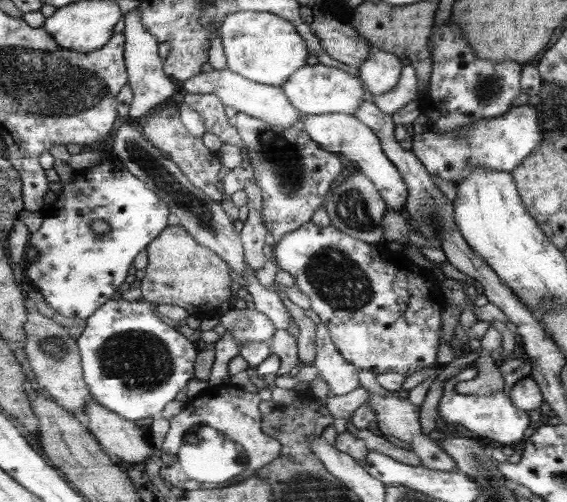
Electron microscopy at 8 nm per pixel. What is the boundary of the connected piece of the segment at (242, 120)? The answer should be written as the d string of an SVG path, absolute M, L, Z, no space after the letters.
M241 112L230 117L230 122L237 127L256 171L256 181L262 191L262 214L267 228L265 241L274 246L285 235L311 222L325 195L331 193L331 183L341 175L343 161L335 152L321 148L299 127L277 127Z

